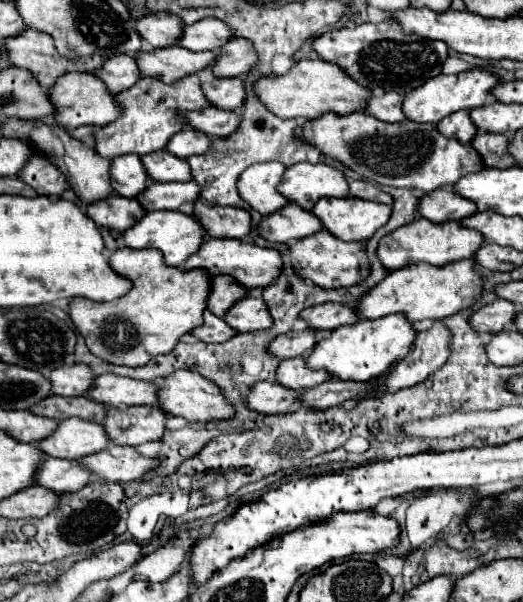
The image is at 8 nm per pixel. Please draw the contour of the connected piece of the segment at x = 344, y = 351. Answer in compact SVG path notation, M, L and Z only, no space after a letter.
M386 315L380 319L360 319L354 325L344 325L330 335L324 335L312 349L306 359L310 369L324 369L330 371L332 379L340 381L370 381L378 375L386 375L406 351L410 351L410 343L416 339L412 325L406 321L404 315Z

